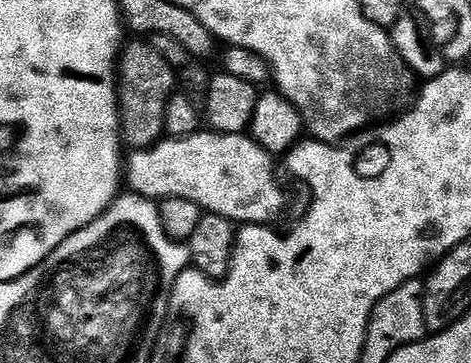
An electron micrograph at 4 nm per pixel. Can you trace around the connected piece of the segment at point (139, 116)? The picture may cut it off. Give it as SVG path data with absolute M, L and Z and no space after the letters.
M148 41L126 42L117 60L117 109L121 112L121 137L129 149L154 146L165 135L167 101L175 93L179 79L175 70Z

